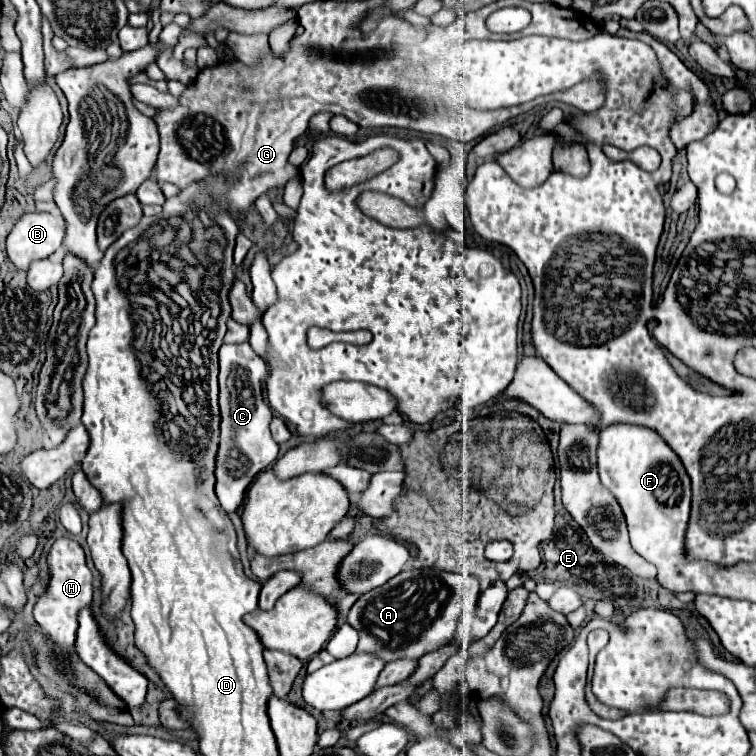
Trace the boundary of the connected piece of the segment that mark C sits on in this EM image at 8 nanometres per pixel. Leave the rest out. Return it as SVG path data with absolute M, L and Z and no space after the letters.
M248 342L242 344L222 344L218 350L220 372L218 372L218 404L220 404L220 446L216 452L216 496L226 512L236 512L244 502L244 492L254 480L254 476L278 458L278 444L270 436L270 406L264 402L262 386L268 376L268 364L250 348Z

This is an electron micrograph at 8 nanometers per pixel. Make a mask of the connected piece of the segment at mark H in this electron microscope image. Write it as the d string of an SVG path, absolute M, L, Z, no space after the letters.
M60 538L54 542L54 546L48 554L48 566L50 566L52 578L48 584L48 592L44 596L40 596L38 604L34 606L34 618L40 624L42 632L50 634L50 638L56 644L56 650L60 654L74 652L78 610L86 608L92 602L92 574L86 566L86 556L84 556L82 546L70 538Z

